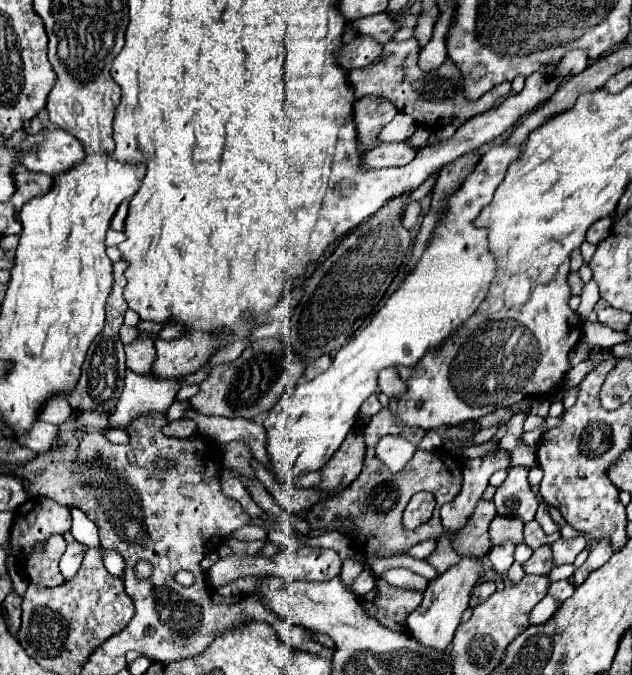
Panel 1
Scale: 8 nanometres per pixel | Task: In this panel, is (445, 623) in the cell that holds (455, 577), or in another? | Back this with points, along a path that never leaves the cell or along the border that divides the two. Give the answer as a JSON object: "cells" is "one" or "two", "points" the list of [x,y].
{"cells":"one","points":[[449,600]]}

